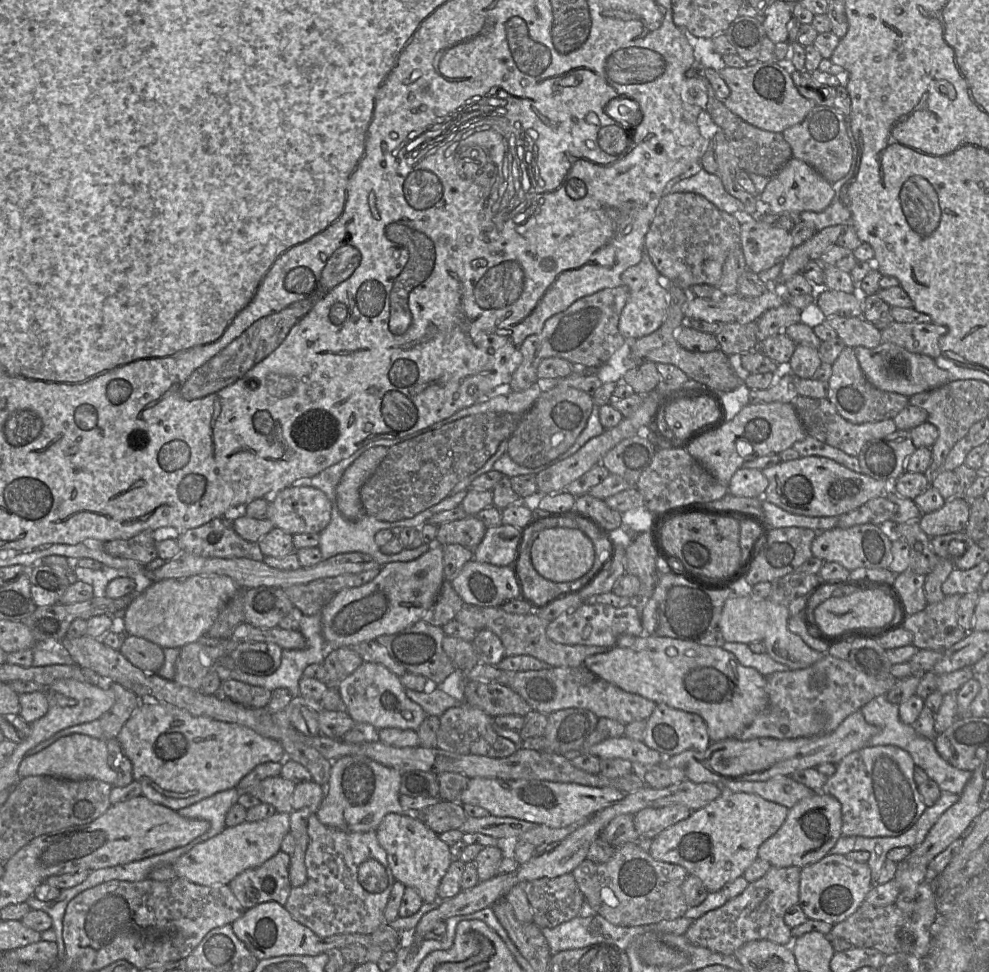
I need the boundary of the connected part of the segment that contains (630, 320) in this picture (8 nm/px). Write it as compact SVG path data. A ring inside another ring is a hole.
M645 248L641 261L626 269L622 283L629 289L629 297L619 318L619 332L626 340L636 340L656 331L663 323L668 308L668 290L665 281L654 266Z

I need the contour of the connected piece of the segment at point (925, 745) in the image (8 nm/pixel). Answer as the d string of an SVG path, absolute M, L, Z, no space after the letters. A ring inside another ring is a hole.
M880 695L868 702L861 709L867 723L880 729L879 734L870 741L870 746L892 745L908 752L914 764L922 768L929 779L935 781L941 792L960 795L972 777L972 772L950 765L937 752L933 741L919 735L912 725L904 724L899 718L899 705L890 703L885 695Z

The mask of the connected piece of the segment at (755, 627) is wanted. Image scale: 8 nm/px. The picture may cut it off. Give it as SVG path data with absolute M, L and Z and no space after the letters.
M752 590L751 596L735 596L725 601L718 629L721 631L726 642L740 642L746 644L761 642L766 647L766 653L775 661L788 666L790 670L804 669L817 662L826 653L820 653L812 649L800 636L792 633L788 628L789 618L790 613L786 605L778 604L770 598L754 598Z

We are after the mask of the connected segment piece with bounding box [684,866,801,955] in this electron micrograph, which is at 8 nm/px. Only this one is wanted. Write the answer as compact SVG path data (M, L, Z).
M771 866L764 876L749 883L741 894L694 920L684 936L694 945L723 955L733 955L741 946L754 940L768 940L789 947L794 939L791 928L784 921L784 916L791 906L799 903L800 875L801 868L797 866L786 868Z

